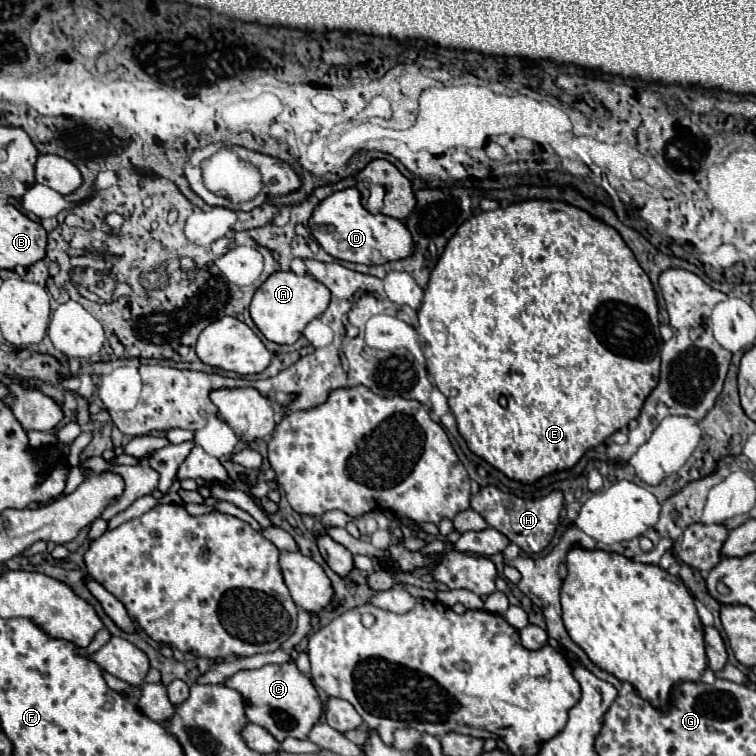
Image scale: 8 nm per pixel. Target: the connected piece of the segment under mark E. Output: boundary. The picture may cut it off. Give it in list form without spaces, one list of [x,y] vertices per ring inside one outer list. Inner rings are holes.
[[[526,200],[506,208],[496,208],[492,212],[480,212],[462,222],[456,234],[448,240],[438,264],[430,274],[430,282],[424,290],[424,300],[418,308],[417,316],[416,331],[426,358],[426,368],[432,374],[436,388],[448,398],[452,414],[458,420],[458,430],[468,442],[468,448],[512,480],[530,484],[550,472],[572,468],[588,448],[602,444],[610,434],[626,428],[628,422],[640,414],[646,396],[658,384],[656,370],[660,370],[660,330],[658,302],[652,282],[636,262],[632,250],[612,226],[568,202]]]

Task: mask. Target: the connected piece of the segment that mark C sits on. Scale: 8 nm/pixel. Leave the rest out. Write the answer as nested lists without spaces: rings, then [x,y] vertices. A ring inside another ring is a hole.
[[[294,662],[286,664],[268,664],[258,670],[240,670],[232,678],[224,682],[234,690],[246,696],[246,716],[250,722],[266,728],[276,740],[284,740],[288,736],[304,740],[314,724],[320,722],[322,702],[318,698],[312,680],[304,676]]]

